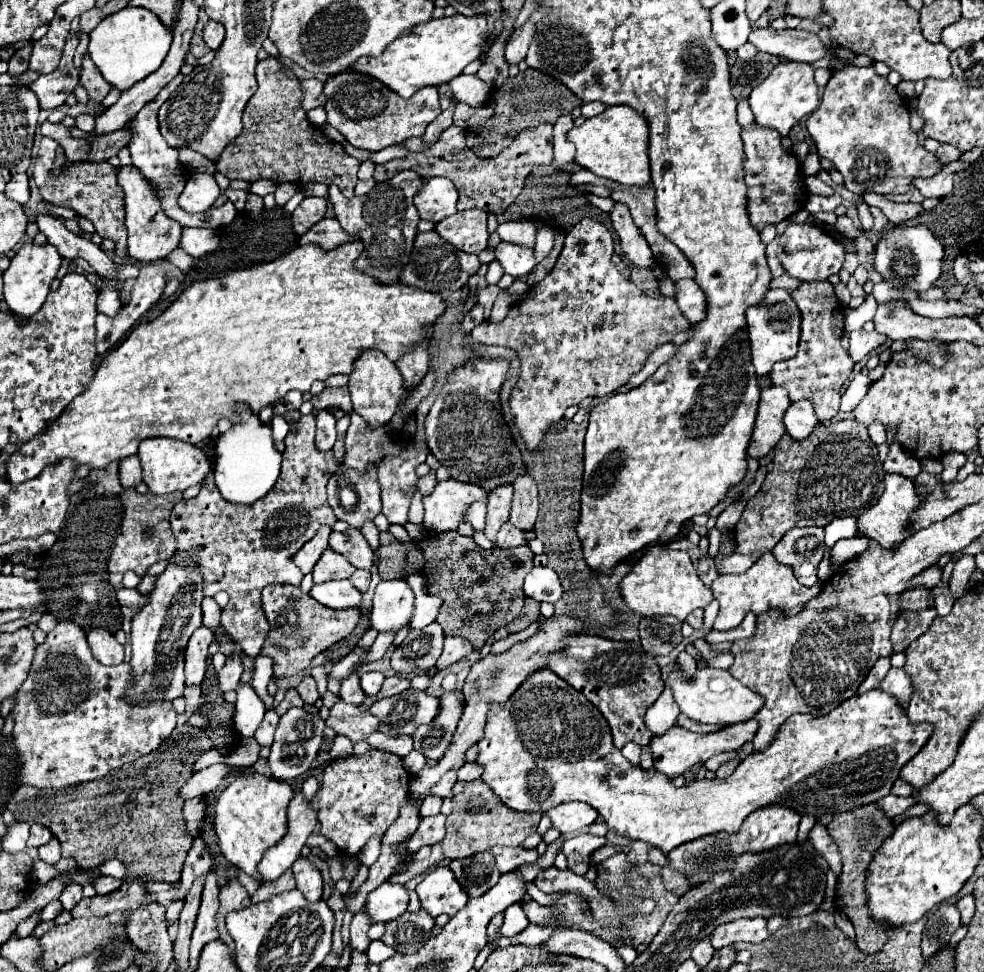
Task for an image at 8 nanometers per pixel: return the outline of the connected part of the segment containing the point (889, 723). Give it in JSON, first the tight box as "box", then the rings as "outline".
{"box":[476,670,932,852],"outline":[[[538,670],[524,682],[524,686],[520,686],[520,690],[516,690],[516,694],[512,694],[508,704],[490,706],[484,738],[478,742],[480,754],[476,762],[484,766],[482,780],[512,810],[548,812],[562,802],[582,800],[596,808],[608,828],[614,828],[618,834],[632,840],[644,840],[662,852],[670,852],[676,846],[706,834],[736,832],[750,812],[778,802],[798,810],[802,816],[812,814],[816,818],[876,802],[890,794],[902,766],[928,742],[932,732],[932,724],[912,724],[904,706],[900,706],[892,694],[876,688],[842,702],[826,716],[798,714],[788,718],[788,722],[780,726],[772,744],[764,752],[746,756],[732,776],[724,780],[694,780],[676,788],[664,774],[632,766],[612,744],[610,726],[602,712],[552,670]]]}

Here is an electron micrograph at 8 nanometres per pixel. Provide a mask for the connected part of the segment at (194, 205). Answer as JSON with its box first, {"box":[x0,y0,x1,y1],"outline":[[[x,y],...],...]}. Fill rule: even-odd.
{"box":[180,174,220,212],"outline":[[[192,174],[180,196],[180,208],[190,212],[206,212],[218,196],[220,188],[212,174]]]}

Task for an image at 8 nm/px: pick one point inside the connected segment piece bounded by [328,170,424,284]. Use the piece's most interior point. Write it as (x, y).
(386, 220)

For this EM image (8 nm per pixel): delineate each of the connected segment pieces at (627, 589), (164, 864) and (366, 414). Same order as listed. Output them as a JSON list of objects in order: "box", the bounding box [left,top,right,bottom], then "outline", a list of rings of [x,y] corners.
[{"box":[622,546,714,620],"outline":[[[652,546],[642,560],[634,564],[630,574],[622,580],[622,598],[624,602],[640,616],[652,614],[672,614],[684,620],[694,608],[706,608],[714,596],[698,578],[692,560],[686,552],[670,550],[668,546]]]},{"box":[6,724,214,884],"outline":[[[184,724],[174,730],[162,748],[124,768],[112,770],[108,776],[64,790],[20,786],[6,808],[20,822],[46,826],[52,836],[60,840],[62,858],[74,858],[82,870],[90,870],[104,860],[118,858],[128,868],[128,880],[146,878],[174,884],[180,880],[186,854],[194,840],[182,814],[184,798],[180,796],[180,788],[194,774],[196,760],[212,748],[214,744],[204,730]]]},{"box":[350,350,406,428],"outline":[[[366,350],[356,362],[354,370],[350,374],[350,396],[354,402],[354,412],[358,412],[362,418],[368,420],[370,426],[378,428],[390,422],[390,418],[396,414],[400,400],[406,396],[404,394],[404,384],[398,374],[398,368],[394,362],[390,362],[382,352],[378,350]]]}]

